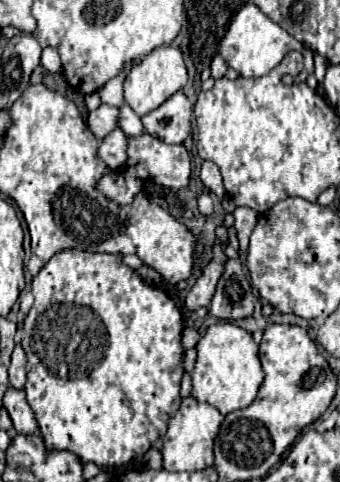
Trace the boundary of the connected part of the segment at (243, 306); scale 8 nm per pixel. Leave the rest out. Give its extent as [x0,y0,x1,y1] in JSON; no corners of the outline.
[208,260,256,322]

